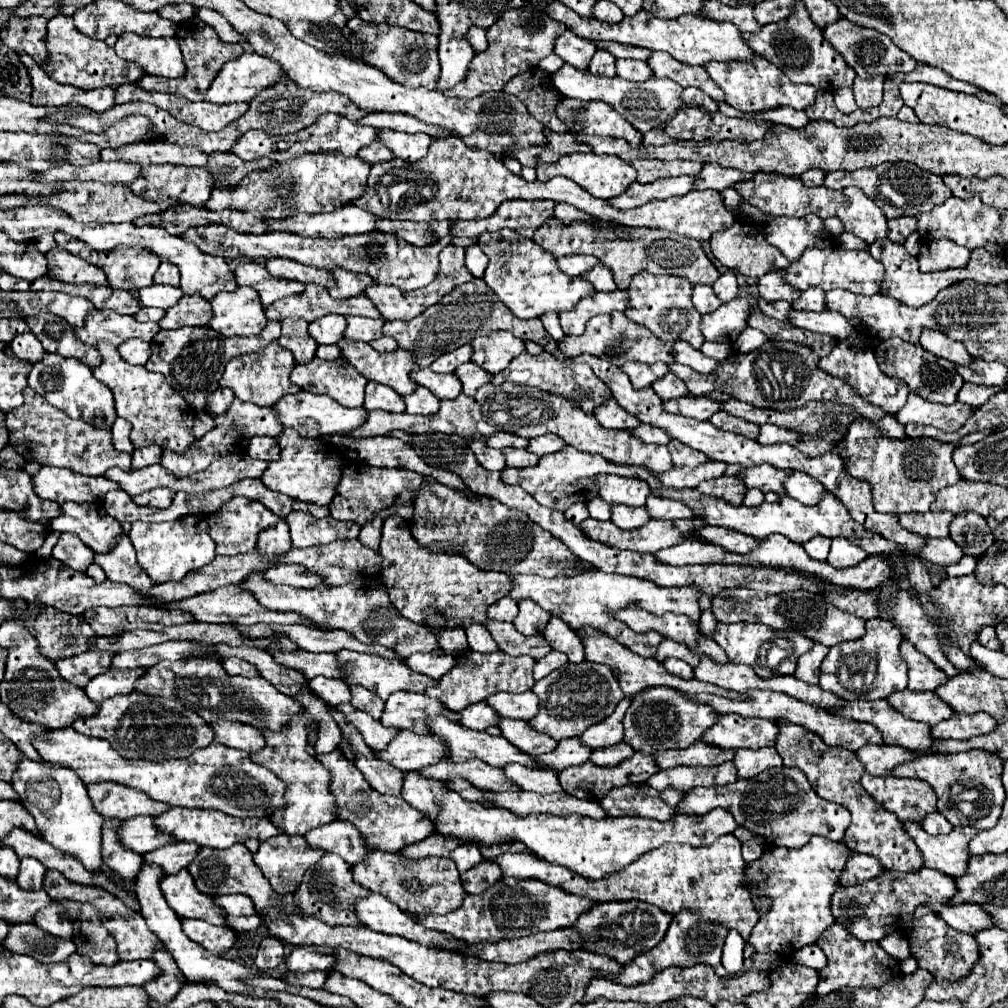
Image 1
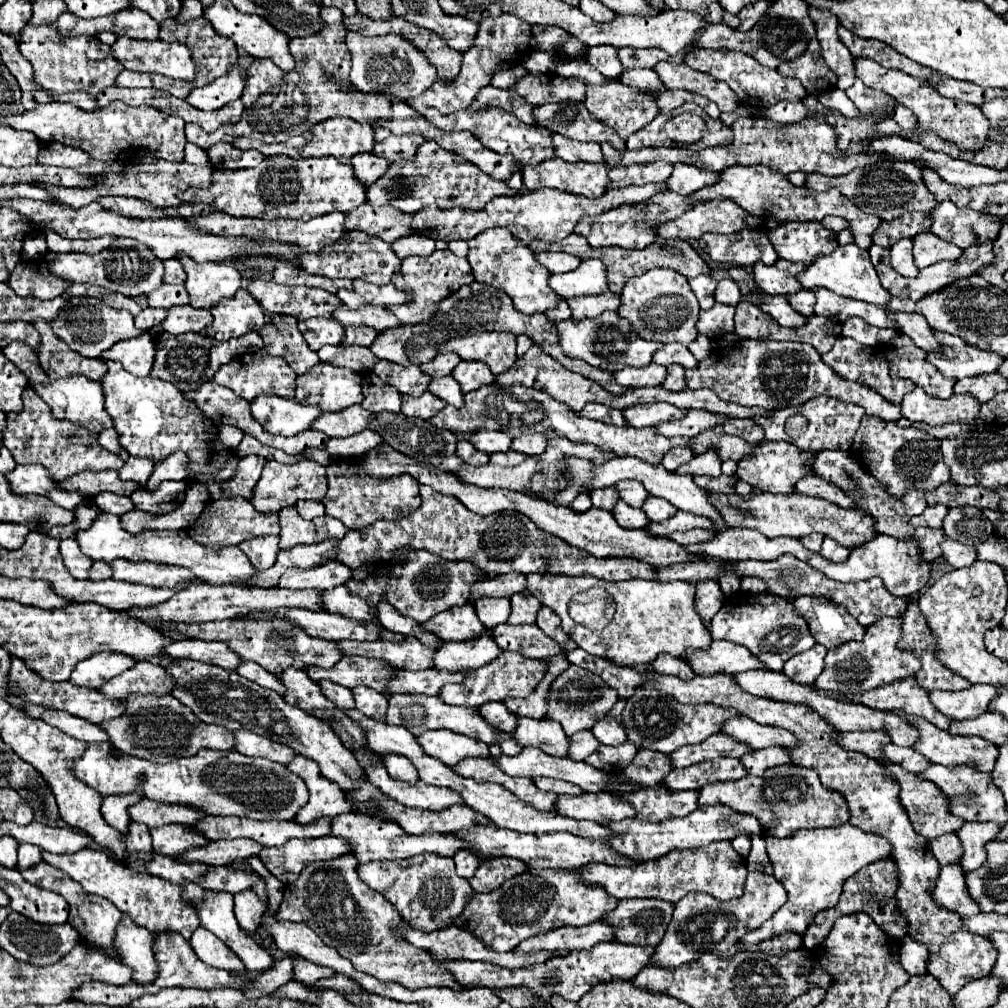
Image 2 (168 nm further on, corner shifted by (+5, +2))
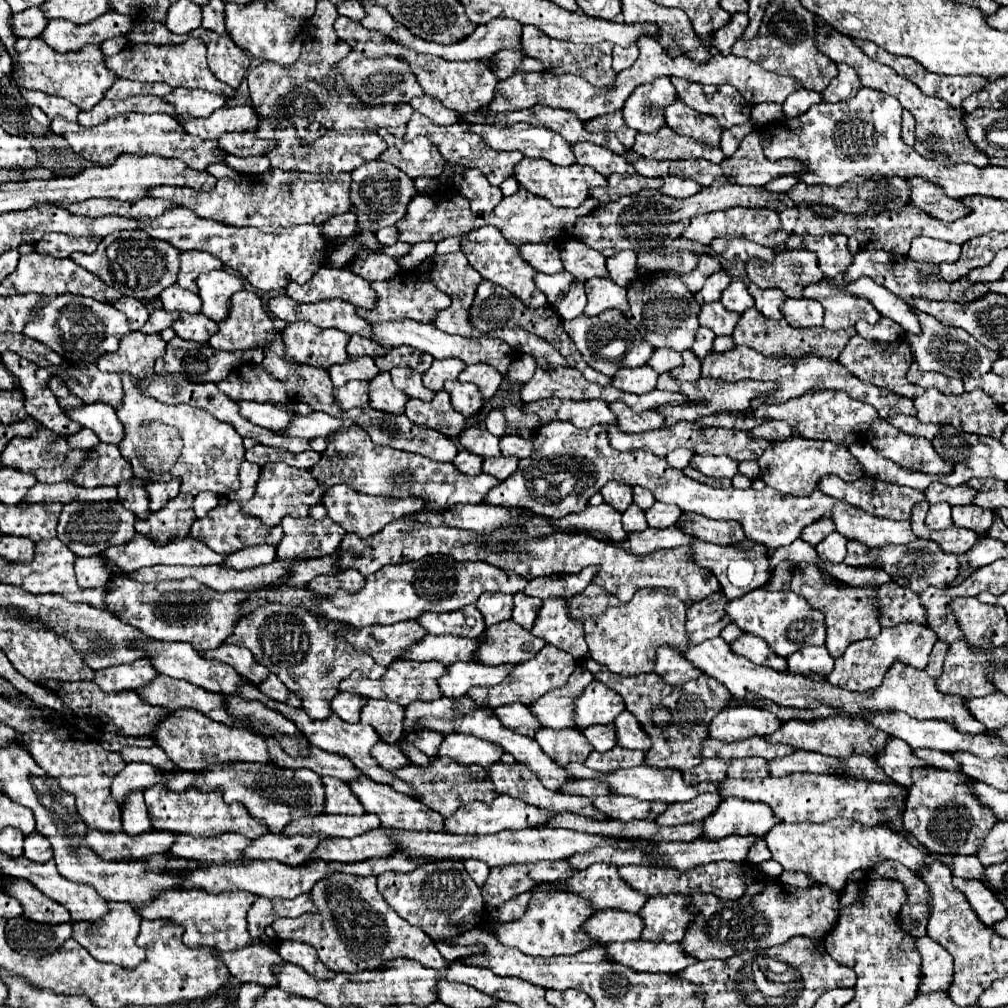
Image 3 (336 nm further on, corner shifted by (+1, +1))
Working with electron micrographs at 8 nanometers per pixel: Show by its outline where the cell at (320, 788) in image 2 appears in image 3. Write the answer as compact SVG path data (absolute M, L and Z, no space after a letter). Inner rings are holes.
M322 777L326 787L326 813L342 813L342 815L364 815L364 805L356 795L352 795L352 789L334 777Z

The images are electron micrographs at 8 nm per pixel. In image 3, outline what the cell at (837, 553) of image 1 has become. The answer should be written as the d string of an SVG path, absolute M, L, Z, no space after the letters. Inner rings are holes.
M834 531L816 545L816 553L822 561L842 563L846 557L846 543L848 543L848 539L844 539L844 535Z

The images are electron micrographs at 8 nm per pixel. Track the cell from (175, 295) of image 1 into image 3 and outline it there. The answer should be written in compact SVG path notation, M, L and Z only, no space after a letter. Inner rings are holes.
M172 285L160 293L160 301L166 311L186 311L186 313L200 313L202 301L196 293L182 289L180 285Z

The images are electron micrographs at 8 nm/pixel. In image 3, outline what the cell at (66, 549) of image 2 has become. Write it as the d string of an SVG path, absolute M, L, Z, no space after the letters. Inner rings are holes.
M76 557L76 581L80 587L104 587L110 573L104 569L102 557Z

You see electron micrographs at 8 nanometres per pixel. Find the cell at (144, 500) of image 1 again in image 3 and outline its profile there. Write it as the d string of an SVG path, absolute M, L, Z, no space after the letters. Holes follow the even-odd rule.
M178 495L168 501L164 509L150 513L148 521L136 521L136 533L156 539L156 543L168 543L176 535L190 535L190 527L196 519L190 495Z

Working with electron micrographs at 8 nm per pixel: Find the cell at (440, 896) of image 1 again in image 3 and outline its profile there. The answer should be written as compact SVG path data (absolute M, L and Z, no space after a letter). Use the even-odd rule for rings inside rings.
M446 859L426 863L412 873L388 871L378 877L378 891L402 919L406 919L410 925L420 927L432 939L460 935L482 921L482 891L472 881L462 861Z

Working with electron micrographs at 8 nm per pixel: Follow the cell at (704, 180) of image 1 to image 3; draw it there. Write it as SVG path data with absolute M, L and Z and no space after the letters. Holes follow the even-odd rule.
M664 177L664 185L658 189L662 195L686 199L700 191L700 185L692 179L680 179L680 177Z

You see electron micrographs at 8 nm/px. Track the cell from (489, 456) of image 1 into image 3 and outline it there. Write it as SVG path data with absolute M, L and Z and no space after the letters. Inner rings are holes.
M464 449L456 455L456 459L452 463L456 465L456 469L460 473L466 473L466 475L480 475L482 473L482 459L474 453L464 451Z

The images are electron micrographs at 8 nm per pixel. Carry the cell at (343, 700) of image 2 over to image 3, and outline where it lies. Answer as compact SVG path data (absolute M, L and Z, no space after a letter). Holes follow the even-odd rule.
M340 693L338 697L332 699L332 711L344 719L346 723L358 723L360 721L360 711L368 699L354 695L354 693Z

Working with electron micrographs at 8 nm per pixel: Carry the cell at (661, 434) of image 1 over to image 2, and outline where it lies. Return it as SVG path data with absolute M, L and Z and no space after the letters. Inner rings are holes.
M688 410L688 414L682 420L676 422L660 422L654 430L656 434L664 434L664 436L696 436L700 430L706 428L714 428L718 424L722 424L724 416L720 414L712 414L706 410Z

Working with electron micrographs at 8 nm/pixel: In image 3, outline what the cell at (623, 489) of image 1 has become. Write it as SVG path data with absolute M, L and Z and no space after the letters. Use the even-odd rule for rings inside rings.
M634 487L634 503L636 505L640 505L644 511L646 509L650 509L652 505L654 505L654 495L648 491L648 489L644 489L644 487Z

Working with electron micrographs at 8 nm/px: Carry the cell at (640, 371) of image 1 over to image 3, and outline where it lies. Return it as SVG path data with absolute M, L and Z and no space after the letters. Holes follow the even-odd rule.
M644 365L636 369L620 369L614 375L612 385L626 393L648 393L656 387L656 379L658 379L658 373L652 367Z

